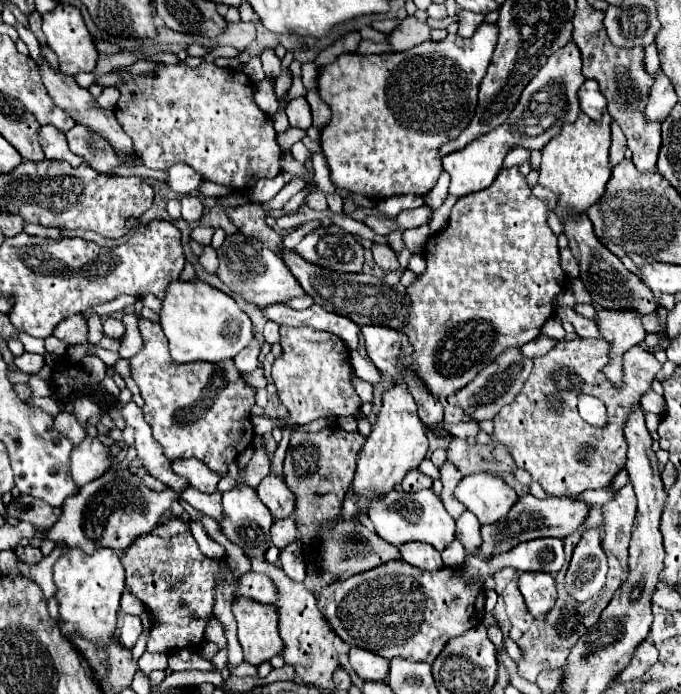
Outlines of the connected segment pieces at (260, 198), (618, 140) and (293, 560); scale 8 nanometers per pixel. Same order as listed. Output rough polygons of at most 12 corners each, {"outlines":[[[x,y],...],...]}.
{"outlines":[[[284,178],[260,180],[248,194],[250,202],[268,202],[284,188]],[[612,124],[610,164],[624,158],[626,138],[622,128]],[[298,542],[280,550],[280,566],[292,580],[304,582],[306,562]]]}

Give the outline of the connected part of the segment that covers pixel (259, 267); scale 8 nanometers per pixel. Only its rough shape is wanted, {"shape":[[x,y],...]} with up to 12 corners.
{"shape":[[228,234],[216,276],[268,306],[305,292],[258,238]]}

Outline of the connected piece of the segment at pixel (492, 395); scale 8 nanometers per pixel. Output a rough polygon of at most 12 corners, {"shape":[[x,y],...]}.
{"shape":[[506,350],[464,390],[458,406],[492,420],[522,390],[532,360]]}

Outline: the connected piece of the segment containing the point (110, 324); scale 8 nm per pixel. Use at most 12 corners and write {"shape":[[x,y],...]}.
{"shape":[[108,318],[104,336],[118,338],[124,334],[124,324],[116,318]]}

